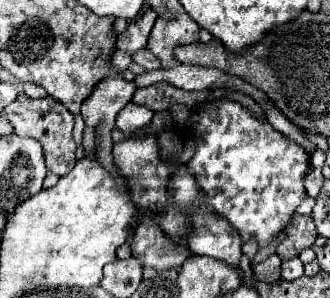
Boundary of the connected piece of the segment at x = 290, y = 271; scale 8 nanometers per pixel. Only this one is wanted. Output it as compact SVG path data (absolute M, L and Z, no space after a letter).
M292 257L288 261L282 261L280 269L282 269L282 279L286 279L286 281L292 281L292 279L298 279L300 275L304 275L300 257Z

